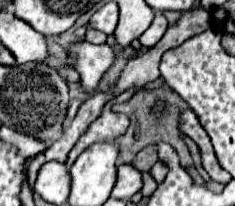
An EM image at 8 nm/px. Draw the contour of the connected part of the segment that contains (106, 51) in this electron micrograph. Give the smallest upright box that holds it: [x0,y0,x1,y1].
[69,40,115,96]

